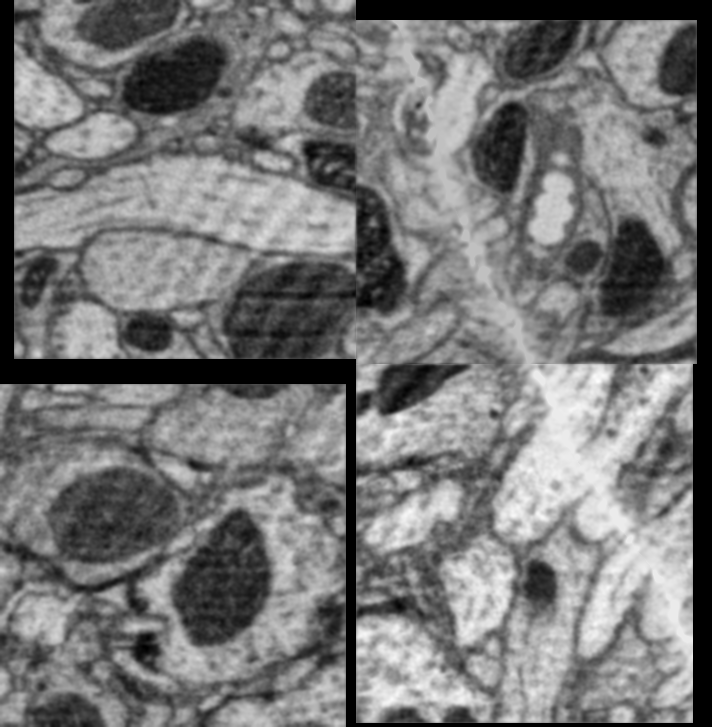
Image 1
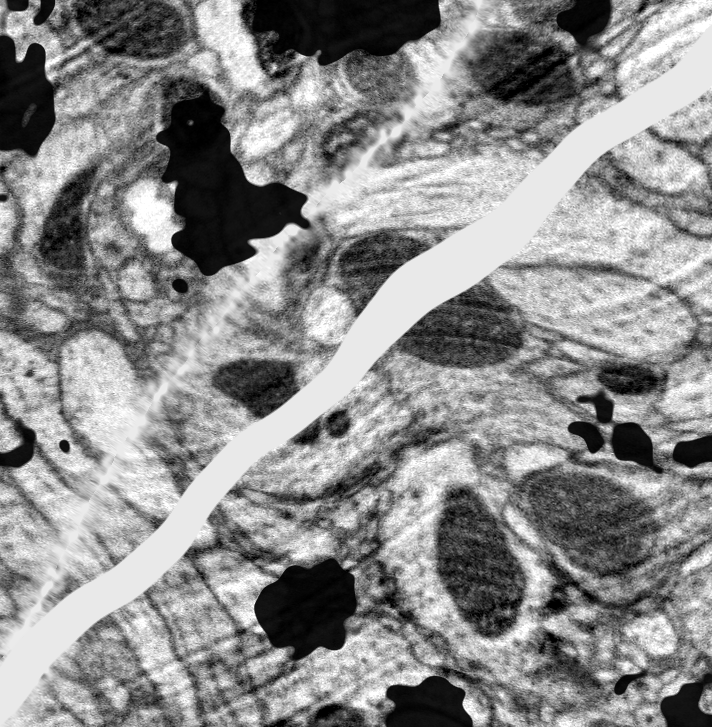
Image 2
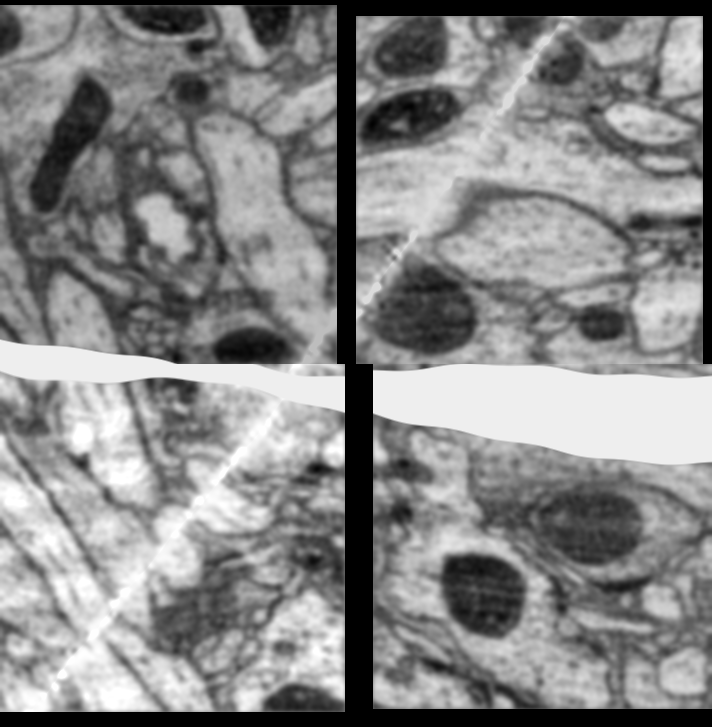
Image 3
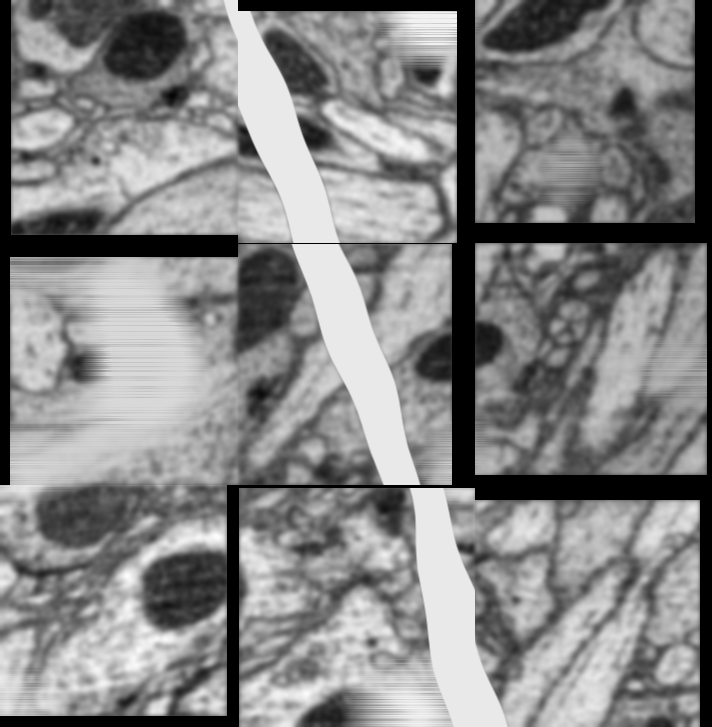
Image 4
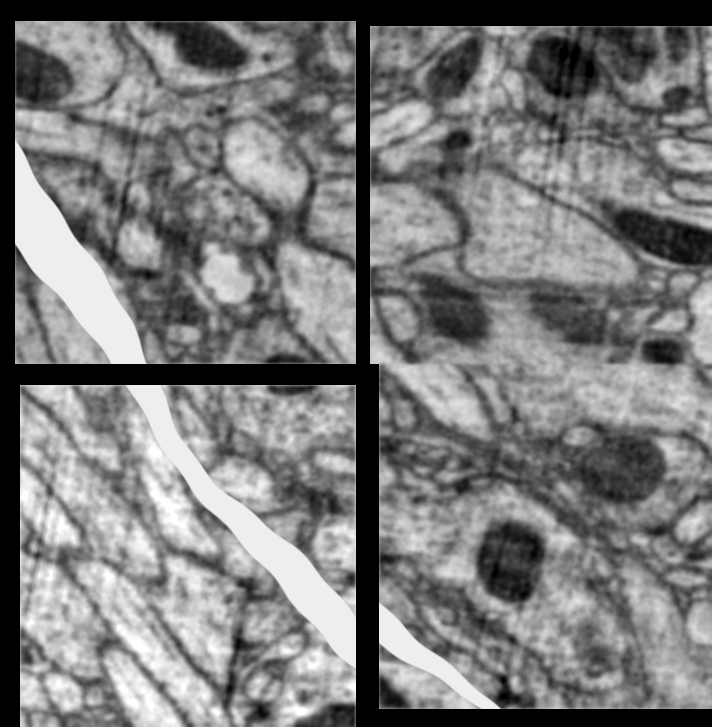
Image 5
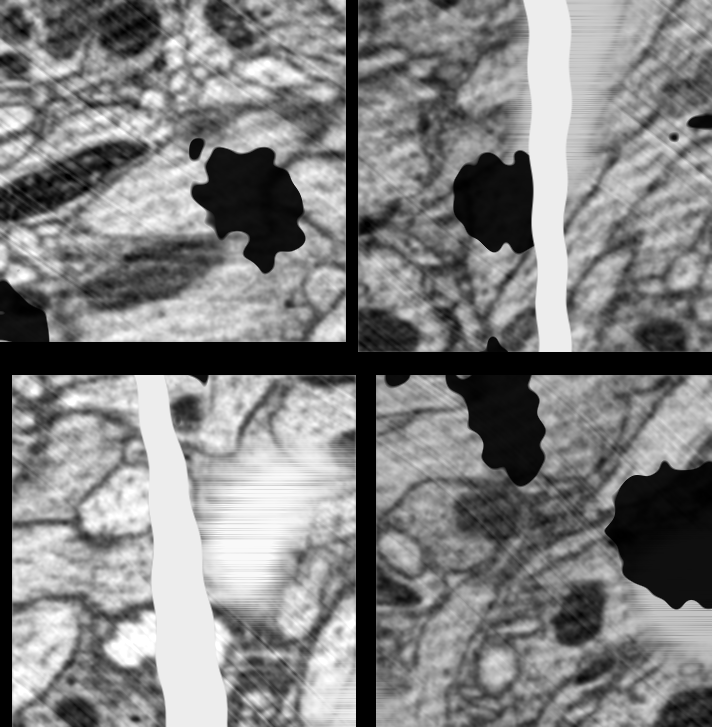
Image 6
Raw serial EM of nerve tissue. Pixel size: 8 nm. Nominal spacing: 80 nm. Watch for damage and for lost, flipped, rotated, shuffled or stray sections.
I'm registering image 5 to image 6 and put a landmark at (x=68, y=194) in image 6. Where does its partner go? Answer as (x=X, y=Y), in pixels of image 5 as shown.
(x=631, y=232)

